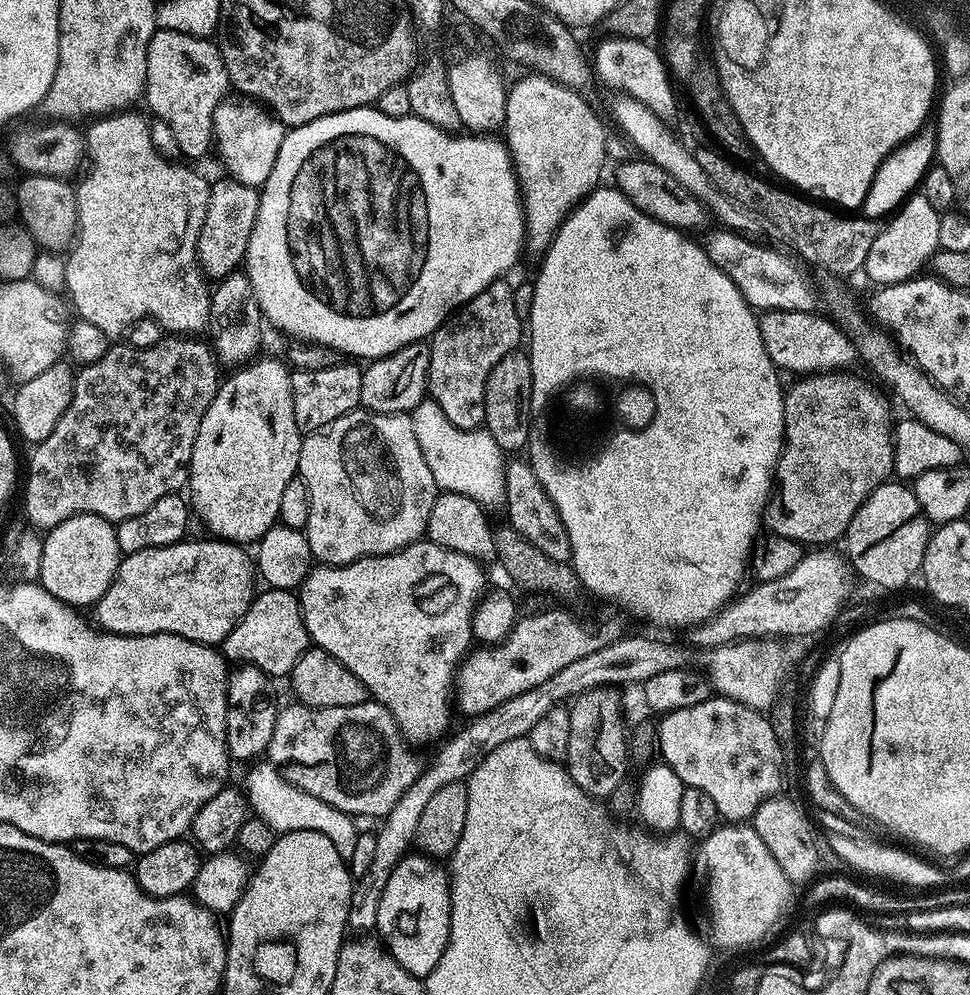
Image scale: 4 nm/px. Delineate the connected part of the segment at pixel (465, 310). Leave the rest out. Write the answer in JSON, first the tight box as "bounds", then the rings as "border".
{"bounds":[427,278,522,430],"border":[[[501,278],[456,309],[430,337],[427,395],[442,406],[442,414],[462,430],[484,423],[484,394],[490,370],[506,354],[517,351],[522,321],[514,310],[513,285]]]}

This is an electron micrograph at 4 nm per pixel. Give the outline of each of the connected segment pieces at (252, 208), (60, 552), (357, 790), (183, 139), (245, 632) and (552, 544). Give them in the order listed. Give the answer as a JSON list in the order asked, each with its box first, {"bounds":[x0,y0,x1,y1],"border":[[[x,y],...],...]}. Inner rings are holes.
[{"bounds":[196,178,260,282],"border":[[[223,178],[212,180],[208,189],[206,218],[196,243],[196,259],[207,279],[219,282],[243,265],[248,249],[250,230],[254,228],[254,218],[258,212],[260,193],[255,187],[244,185],[238,180]]]},{"bounds":[38,512,121,606],"border":[[[84,512],[81,516],[66,518],[66,522],[47,529],[38,583],[64,604],[92,606],[102,598],[102,594],[106,594],[110,582],[120,568],[121,559],[116,524]]]},{"bounds":[267,698,422,818],"border":[[[369,698],[358,706],[334,706],[333,708],[307,708],[299,702],[291,702],[279,709],[274,722],[274,734],[270,734],[267,763],[279,769],[286,782],[298,790],[321,799],[332,808],[349,814],[361,812],[364,816],[383,818],[414,786],[420,777],[422,764],[412,757],[413,749],[406,743],[400,727],[394,722],[390,710]]]},{"bounds":[142,28,230,160],"border":[[[157,28],[146,50],[146,82],[142,100],[148,103],[159,123],[170,126],[181,157],[196,160],[207,154],[208,147],[209,150],[213,147],[212,114],[229,95],[227,92],[230,92],[230,85],[226,66],[220,57],[220,49],[211,39]]]},{"bounds":[222,587,309,678],"border":[[[265,587],[253,599],[246,614],[242,614],[234,630],[230,630],[223,642],[222,652],[229,661],[237,665],[253,664],[262,669],[267,676],[279,678],[287,677],[291,673],[298,658],[309,646],[299,595],[295,591]]]},{"bounds":[503,459,572,564],"border":[[[509,459],[504,470],[504,477],[506,478],[506,490],[503,507],[508,508],[507,527],[521,532],[530,543],[538,546],[538,550],[542,550],[542,554],[546,554],[546,558],[554,558],[554,562],[563,564],[569,563],[572,559],[570,534],[566,534],[566,526],[562,526],[562,518],[554,502],[550,502],[550,498],[542,490],[542,484],[538,482],[527,459]]]}]

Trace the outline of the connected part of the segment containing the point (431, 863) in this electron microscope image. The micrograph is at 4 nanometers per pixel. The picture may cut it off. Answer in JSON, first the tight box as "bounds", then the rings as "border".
{"bounds":[375,854,450,978],"border":[[[423,854],[404,856],[398,866],[394,866],[386,881],[386,890],[382,890],[382,902],[378,902],[375,931],[379,939],[411,976],[421,978],[427,978],[434,966],[438,966],[438,958],[442,958],[450,938],[449,873],[436,864],[439,863],[435,859]]]}

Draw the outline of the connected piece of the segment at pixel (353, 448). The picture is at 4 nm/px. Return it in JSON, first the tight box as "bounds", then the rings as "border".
{"bounds":[298,410,438,564],"border":[[[357,410],[348,412],[342,418],[330,422],[316,432],[307,433],[300,441],[300,471],[298,474],[306,482],[306,490],[310,494],[310,518],[308,525],[302,531],[309,540],[313,557],[320,564],[352,564],[367,556],[385,556],[391,552],[401,552],[406,546],[416,543],[428,531],[430,510],[434,510],[438,489],[434,482],[434,474],[430,474],[430,466],[426,466],[426,458],[422,458],[422,446],[418,446],[418,438],[414,438],[411,415]]]}

